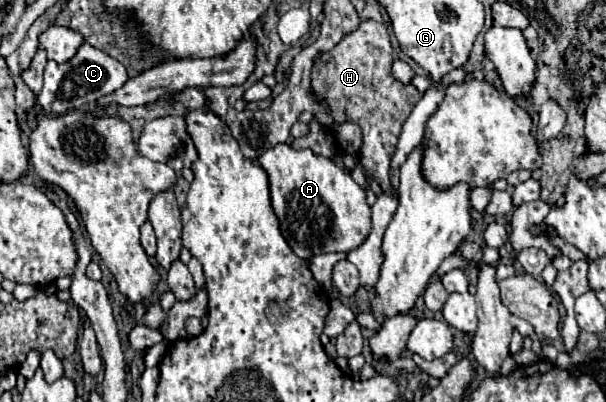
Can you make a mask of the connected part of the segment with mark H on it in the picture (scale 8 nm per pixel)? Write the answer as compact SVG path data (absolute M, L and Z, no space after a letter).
M363 20L333 50L321 54L313 66L311 88L325 98L335 122L357 122L363 130L363 150L359 162L365 174L373 176L383 190L389 190L389 162L407 114L421 100L421 92L411 84L401 84L391 76L391 44L383 22Z

